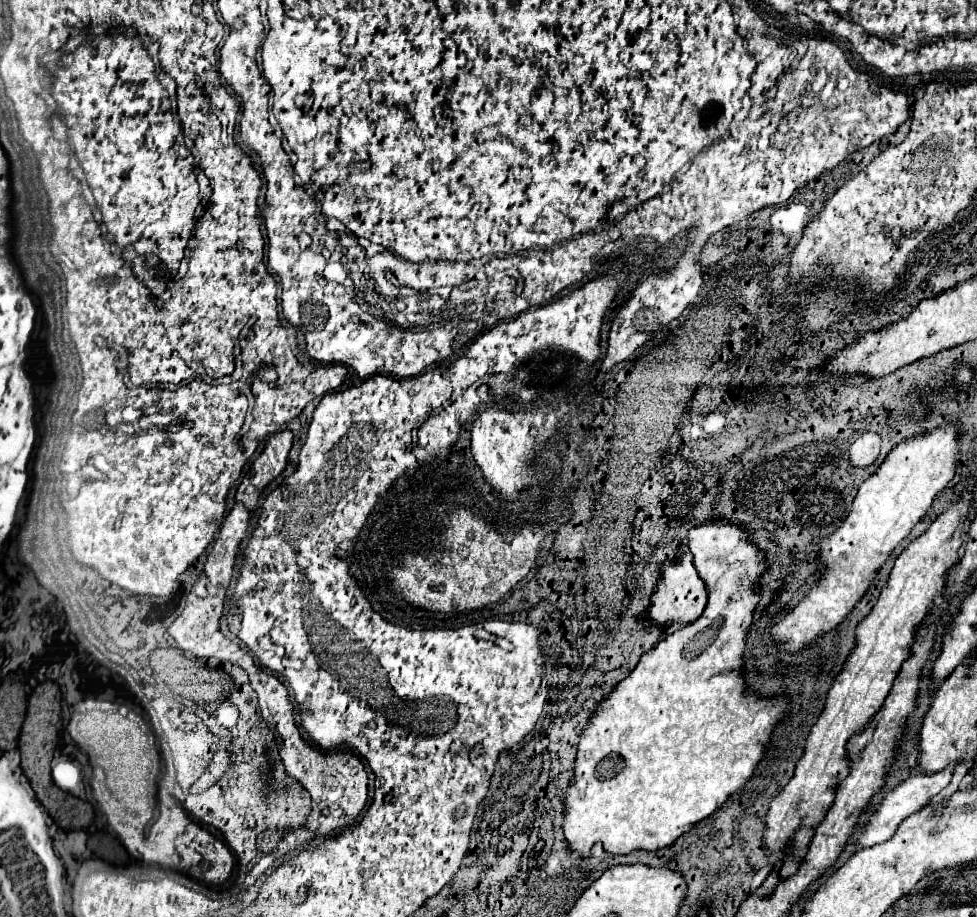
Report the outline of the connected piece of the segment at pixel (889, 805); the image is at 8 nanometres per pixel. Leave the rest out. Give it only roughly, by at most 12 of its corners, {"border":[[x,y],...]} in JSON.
{"border":[[954,764],[914,774],[884,798],[860,848],[890,840],[950,784]]}

